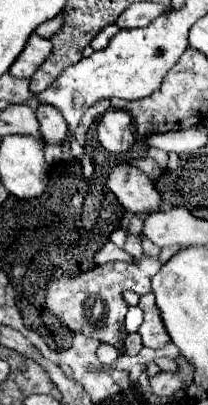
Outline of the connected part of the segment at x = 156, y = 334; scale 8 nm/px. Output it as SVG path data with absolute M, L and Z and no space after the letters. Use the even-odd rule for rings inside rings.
M153 293L141 295L139 299L139 307L143 309L143 323L139 327L139 335L143 337L143 345L151 347L151 349L161 349L165 343L169 343L169 335L163 327L159 309L155 305L155 297Z

